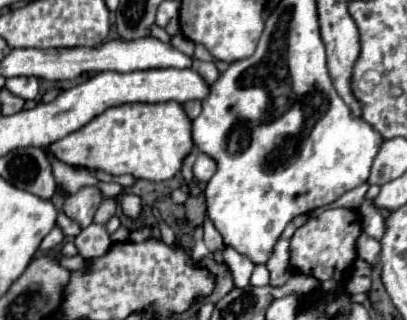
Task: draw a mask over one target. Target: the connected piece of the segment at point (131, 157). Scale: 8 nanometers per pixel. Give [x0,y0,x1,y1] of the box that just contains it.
[50,101,194,181]

